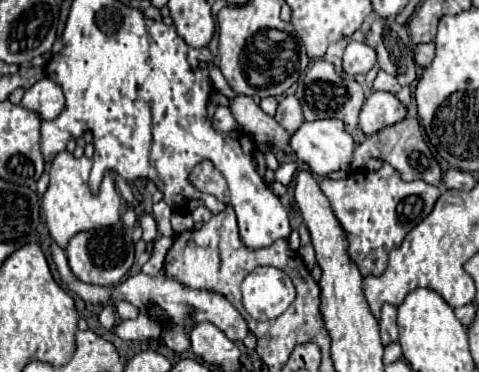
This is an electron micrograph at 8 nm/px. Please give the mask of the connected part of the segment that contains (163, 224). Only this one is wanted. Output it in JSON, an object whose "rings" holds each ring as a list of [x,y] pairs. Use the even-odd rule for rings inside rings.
{"rings":[[[160,201],[160,203],[156,203],[156,205],[154,205],[152,215],[154,215],[156,223],[158,223],[158,231],[160,231],[160,235],[170,237],[170,235],[174,233],[174,231],[172,231],[172,227],[170,227],[170,215],[172,215],[172,209],[170,209],[164,201]]]}

